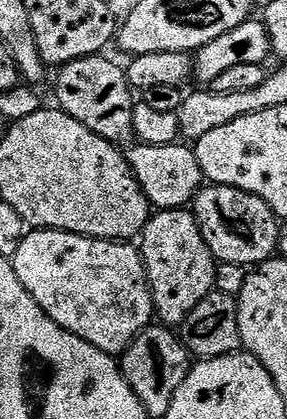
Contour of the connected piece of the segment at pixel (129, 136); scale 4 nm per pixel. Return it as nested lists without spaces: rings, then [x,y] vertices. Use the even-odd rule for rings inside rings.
[[[98,55],[95,57],[84,57],[78,61],[72,61],[60,66],[57,77],[57,101],[56,104],[67,115],[79,119],[95,135],[107,139],[111,144],[125,147],[134,140],[133,135],[133,107],[135,104],[134,90],[129,87],[129,75],[124,68],[121,69],[113,61],[108,61],[108,56]]]

